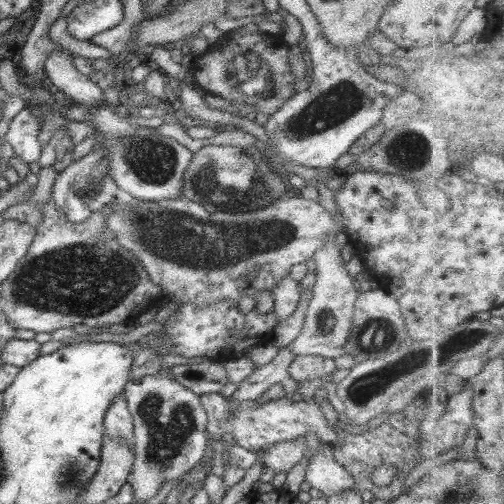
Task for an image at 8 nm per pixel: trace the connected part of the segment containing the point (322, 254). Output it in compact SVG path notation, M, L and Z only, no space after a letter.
M327 241L313 253L311 259L315 263L316 277L312 286L311 299L307 304L303 328L297 338L281 350L287 350L295 357L321 356L335 359L344 355L342 347L349 337L351 314L359 290L355 279L347 274L345 263L334 242Z

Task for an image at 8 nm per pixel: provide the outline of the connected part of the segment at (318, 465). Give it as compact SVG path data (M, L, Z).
M321 443L309 458L305 475L305 482L319 490L323 498L345 489L356 490L353 478L334 460L332 445L328 443Z

